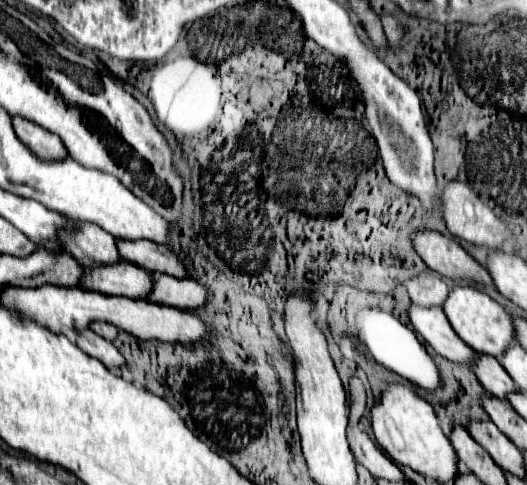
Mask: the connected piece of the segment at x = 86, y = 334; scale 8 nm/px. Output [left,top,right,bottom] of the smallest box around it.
[76,328,126,368]

